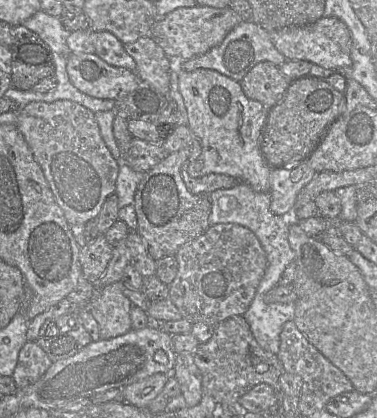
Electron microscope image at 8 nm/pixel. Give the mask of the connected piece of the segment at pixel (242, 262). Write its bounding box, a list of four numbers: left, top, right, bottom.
[168,223,267,327]

